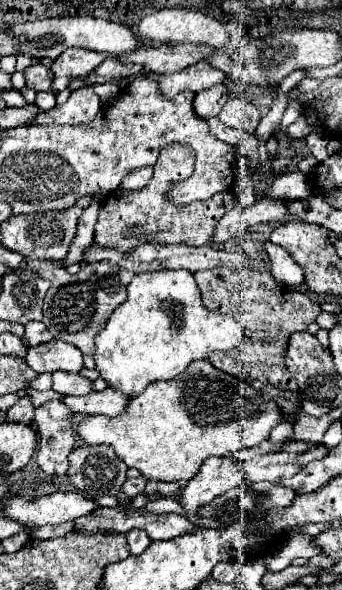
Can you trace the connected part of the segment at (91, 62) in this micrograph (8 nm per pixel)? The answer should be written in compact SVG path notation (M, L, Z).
M68 48L60 58L52 62L54 70L54 90L66 90L72 78L84 78L88 76L98 64L104 62L104 54L94 50L80 50L80 48Z

